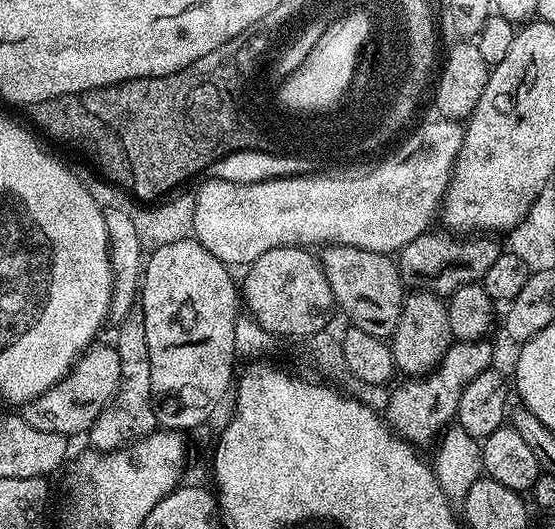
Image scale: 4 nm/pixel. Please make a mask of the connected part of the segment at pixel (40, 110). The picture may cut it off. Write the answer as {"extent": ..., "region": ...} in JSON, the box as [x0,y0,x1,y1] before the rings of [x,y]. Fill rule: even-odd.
{"extent":[27,94,133,191],"region":[[[80,94],[55,96],[53,99],[43,100],[42,103],[31,105],[27,113],[30,113],[32,121],[51,138],[67,143],[85,143],[93,147],[95,159],[104,177],[125,191],[133,187],[133,171],[121,140],[109,124],[103,123],[99,116],[87,110]]]}

